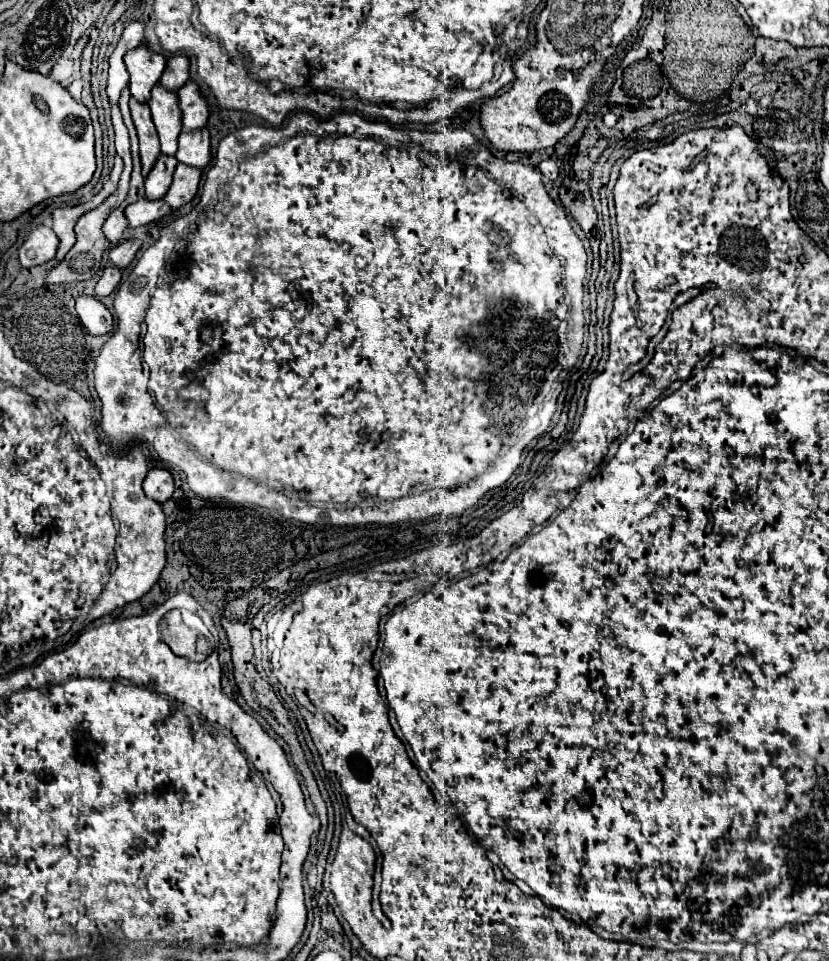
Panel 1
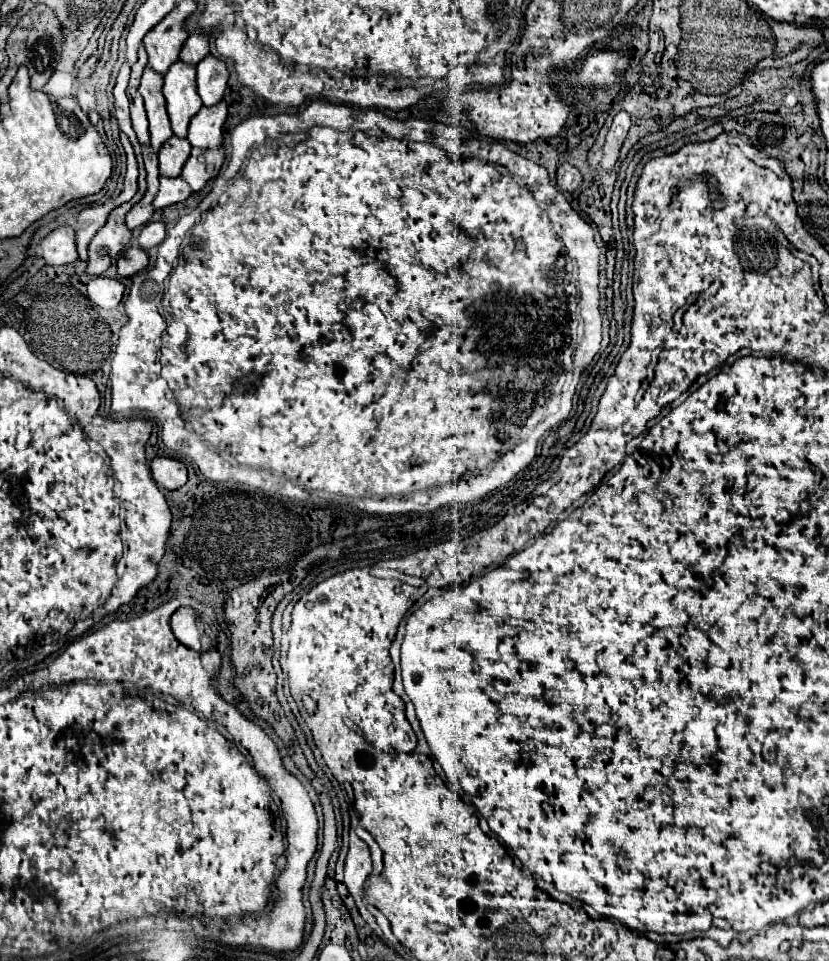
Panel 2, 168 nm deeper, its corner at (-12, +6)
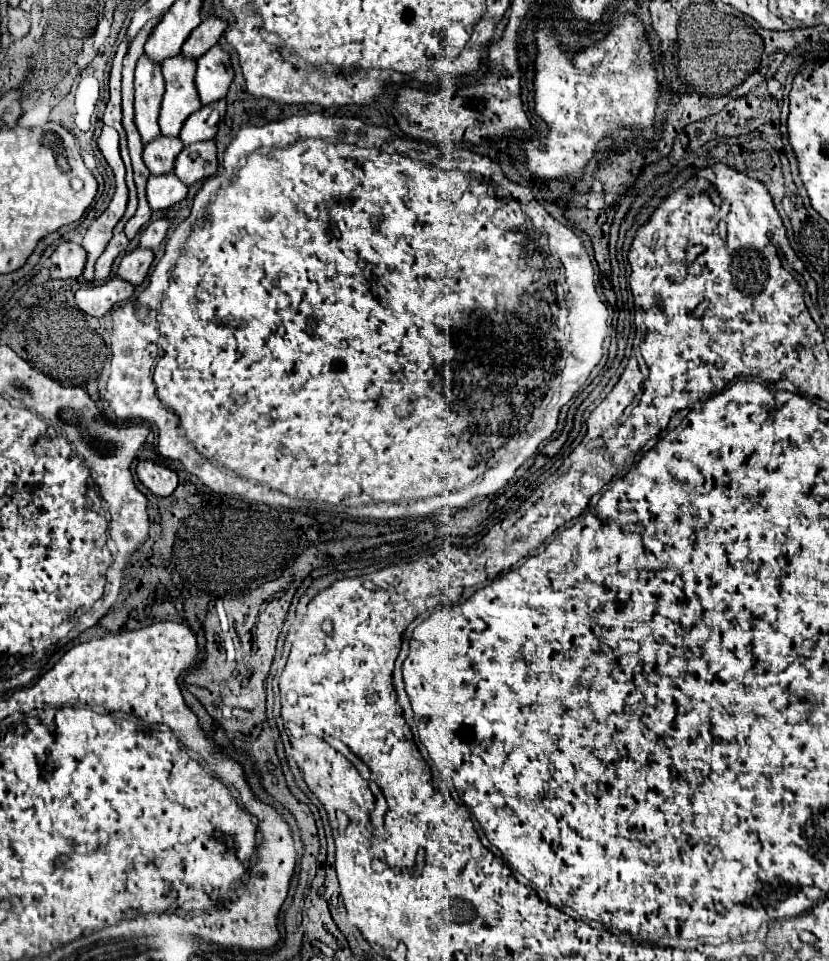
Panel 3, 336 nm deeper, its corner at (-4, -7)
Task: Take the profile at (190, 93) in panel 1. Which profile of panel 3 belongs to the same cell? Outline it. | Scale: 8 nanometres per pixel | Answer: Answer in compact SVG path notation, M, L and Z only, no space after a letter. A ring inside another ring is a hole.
M215 45L197 59L195 83L203 105L223 99L229 91L231 81L233 81L233 67L229 51L223 51L219 45Z

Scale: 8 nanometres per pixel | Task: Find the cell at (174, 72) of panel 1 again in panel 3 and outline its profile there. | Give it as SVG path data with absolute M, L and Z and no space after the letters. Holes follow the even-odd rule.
M209 15L207 19L203 19L197 29L191 31L191 35L187 37L185 45L183 45L183 53L191 59L199 59L201 55L205 55L213 45L217 45L217 41L221 39L223 31L227 29L227 21Z

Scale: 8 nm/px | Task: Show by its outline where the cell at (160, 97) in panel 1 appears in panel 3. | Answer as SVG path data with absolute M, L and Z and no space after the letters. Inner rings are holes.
M175 55L175 57L169 57L165 59L163 65L163 77L165 77L165 95L163 95L163 103L161 103L161 115L159 115L159 127L161 127L161 133L167 135L167 137L177 137L179 135L179 129L183 125L183 121L197 109L201 109L201 101L197 99L197 87L193 83L195 79L195 67L197 67L197 61L195 59L189 59L185 55Z

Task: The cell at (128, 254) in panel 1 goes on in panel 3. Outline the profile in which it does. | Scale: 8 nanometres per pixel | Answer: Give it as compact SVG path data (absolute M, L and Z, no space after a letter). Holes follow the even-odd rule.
M157 219L153 221L143 233L141 233L141 247L149 247L149 249L157 249L161 245L161 241L165 239L169 221L167 219Z

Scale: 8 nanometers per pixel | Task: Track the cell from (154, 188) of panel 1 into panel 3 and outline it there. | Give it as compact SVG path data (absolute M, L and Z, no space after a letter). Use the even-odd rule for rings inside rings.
M159 135L157 139L153 139L153 143L145 145L143 161L153 175L165 175L173 171L173 163L181 153L181 149L183 149L183 143L179 137L169 139L165 135Z

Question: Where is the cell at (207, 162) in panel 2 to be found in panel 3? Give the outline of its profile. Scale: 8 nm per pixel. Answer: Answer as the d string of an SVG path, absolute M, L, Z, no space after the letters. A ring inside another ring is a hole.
M201 141L193 143L189 147L183 147L183 151L175 159L175 169L177 177L185 185L193 185L195 181L207 179L213 173L217 173L217 147L215 141Z

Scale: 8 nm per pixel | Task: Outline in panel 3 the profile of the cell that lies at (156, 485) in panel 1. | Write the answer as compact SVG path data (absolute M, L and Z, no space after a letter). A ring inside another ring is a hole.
M139 461L137 477L153 495L159 495L159 497L171 495L177 487L177 473L153 461Z

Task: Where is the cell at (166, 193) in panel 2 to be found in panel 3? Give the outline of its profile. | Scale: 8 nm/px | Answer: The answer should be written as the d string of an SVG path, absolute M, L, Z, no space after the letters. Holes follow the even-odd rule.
M175 173L151 175L147 181L147 201L151 209L167 209L185 199L187 187L177 179Z

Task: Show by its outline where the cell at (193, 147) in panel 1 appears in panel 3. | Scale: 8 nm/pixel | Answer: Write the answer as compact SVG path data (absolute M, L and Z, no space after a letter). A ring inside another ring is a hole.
M221 99L221 101L215 101L215 103L203 105L199 111L189 115L189 119L185 119L185 123L181 127L181 133L179 133L179 139L183 141L183 145L191 145L191 143L207 141L207 139L215 137L217 127L207 125L207 117L213 109L217 109L223 115L225 113L225 101Z

